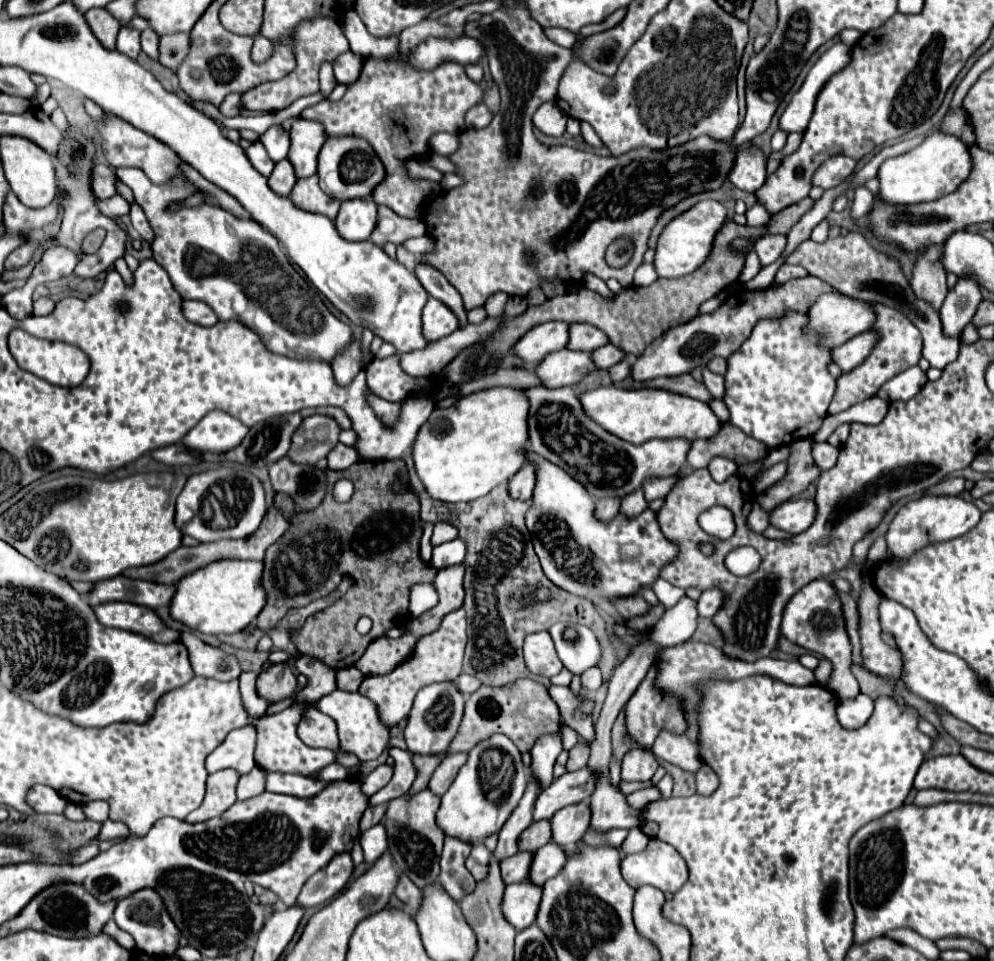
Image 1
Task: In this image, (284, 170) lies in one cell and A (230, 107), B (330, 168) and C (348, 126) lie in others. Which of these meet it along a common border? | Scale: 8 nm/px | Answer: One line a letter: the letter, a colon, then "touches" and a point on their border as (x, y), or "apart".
A: apart
B: apart
C: apart

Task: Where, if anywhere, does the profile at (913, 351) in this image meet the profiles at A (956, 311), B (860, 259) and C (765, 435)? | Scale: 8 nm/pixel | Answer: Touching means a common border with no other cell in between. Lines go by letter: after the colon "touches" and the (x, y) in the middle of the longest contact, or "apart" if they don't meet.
A: apart
B: touches (907, 319)
C: touches (833, 396)

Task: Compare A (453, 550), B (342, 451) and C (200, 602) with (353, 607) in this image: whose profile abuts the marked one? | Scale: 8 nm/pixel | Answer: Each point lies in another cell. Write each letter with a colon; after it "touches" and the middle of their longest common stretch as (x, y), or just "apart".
A: touches (432, 567)
B: touches (343, 468)
C: touches (264, 591)

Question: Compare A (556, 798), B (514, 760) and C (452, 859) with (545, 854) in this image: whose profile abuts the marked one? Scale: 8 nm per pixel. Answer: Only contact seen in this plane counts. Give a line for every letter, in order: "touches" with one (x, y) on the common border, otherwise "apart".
A: apart
B: apart
C: apart

